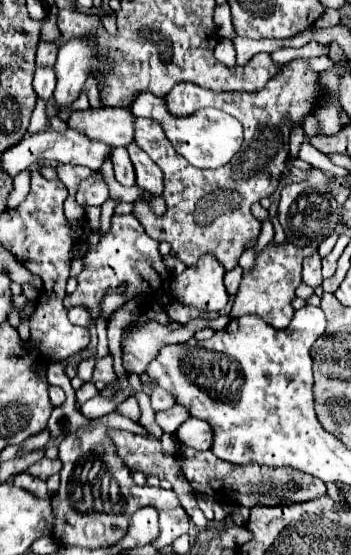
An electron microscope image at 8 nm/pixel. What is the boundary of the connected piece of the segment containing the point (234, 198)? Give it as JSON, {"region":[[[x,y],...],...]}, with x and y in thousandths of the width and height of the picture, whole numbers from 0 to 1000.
{"region":[[[832,108],[803,115],[798,130],[746,162],[712,169],[610,169],[547,148],[501,151],[473,173],[479,198],[496,209],[536,209],[564,195],[593,191],[638,198],[695,227],[695,259],[667,288],[655,288],[644,299],[615,306],[570,306],[513,281],[490,259],[473,259],[462,227],[444,216],[387,220],[387,259],[456,299],[473,324],[467,357],[479,378],[462,393],[439,389],[422,368],[382,368],[387,389],[410,404],[416,422],[450,436],[479,436],[490,443],[490,458],[507,461],[530,479],[558,476],[575,458],[604,454],[644,486],[661,486],[695,454],[695,440],[741,422],[741,400],[718,389],[712,371],[786,346],[815,306],[832,227],[860,227],[866,213],[889,205],[895,191],[906,191],[906,166],[917,162],[900,144],[906,130],[889,126],[866,108]]]}

